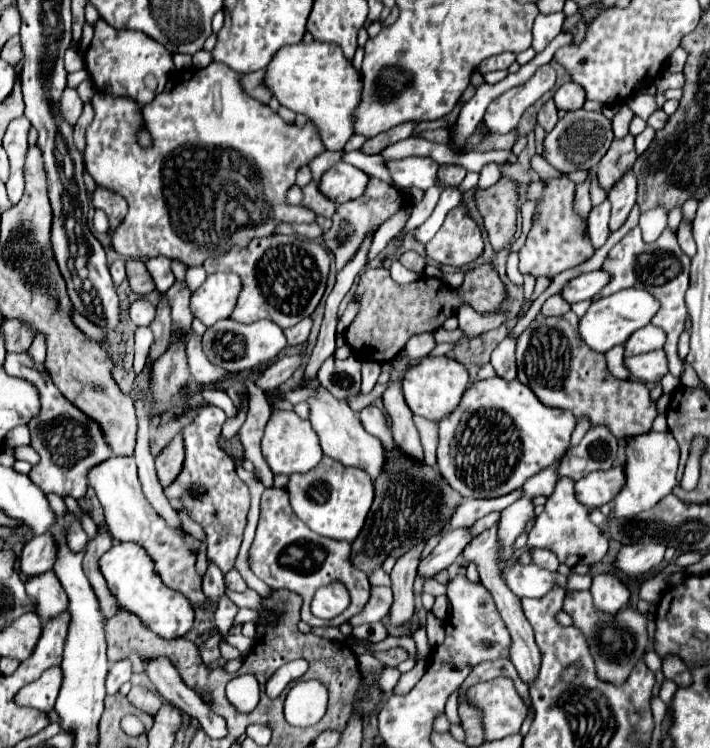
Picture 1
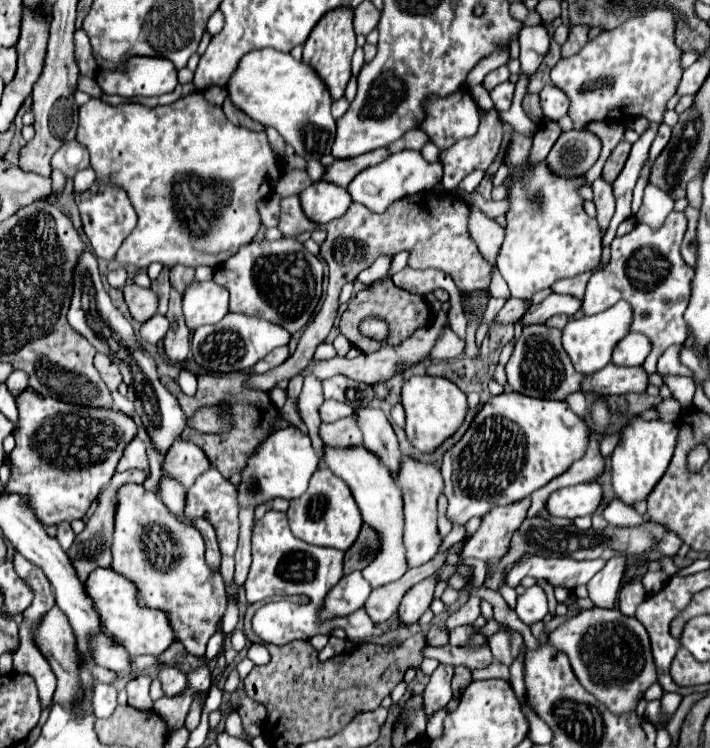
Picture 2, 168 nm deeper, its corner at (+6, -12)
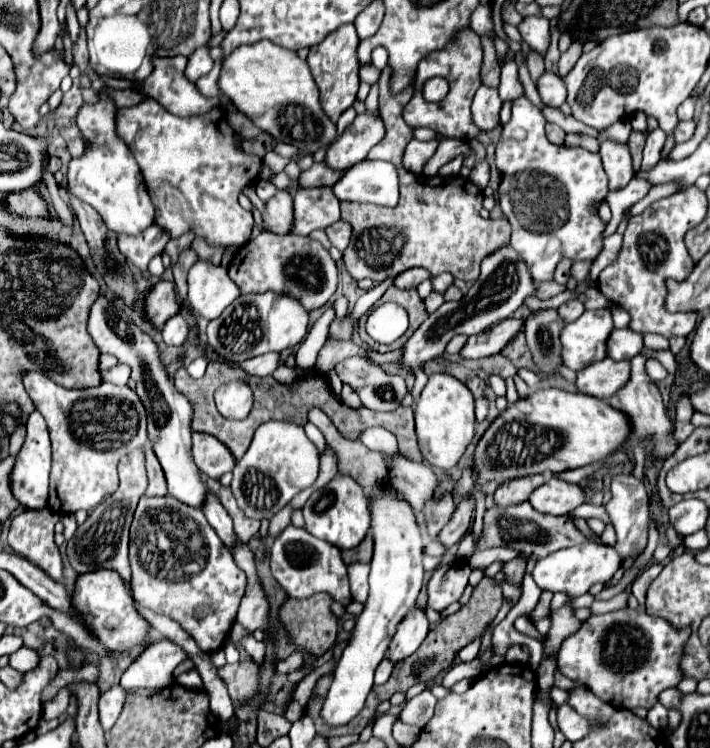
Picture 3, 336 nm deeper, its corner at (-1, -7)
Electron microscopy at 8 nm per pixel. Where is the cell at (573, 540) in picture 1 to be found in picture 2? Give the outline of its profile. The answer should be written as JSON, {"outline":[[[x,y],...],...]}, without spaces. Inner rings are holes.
{"outline":[[[529,556],[523,558],[507,576],[507,584],[511,588],[521,586],[521,580],[525,576],[531,576],[535,580],[545,580],[553,588],[563,586],[567,590],[575,590],[575,586],[587,584],[601,568],[605,566],[605,560],[571,560],[569,557],[541,558],[541,556]]]}

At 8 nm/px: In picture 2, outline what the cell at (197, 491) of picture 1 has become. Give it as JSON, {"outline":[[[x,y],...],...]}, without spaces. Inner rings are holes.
{"outline":[[[209,468],[187,490],[187,518],[207,518],[217,532],[221,554],[233,556],[239,542],[239,506],[235,504],[235,486],[229,484],[215,468]]]}

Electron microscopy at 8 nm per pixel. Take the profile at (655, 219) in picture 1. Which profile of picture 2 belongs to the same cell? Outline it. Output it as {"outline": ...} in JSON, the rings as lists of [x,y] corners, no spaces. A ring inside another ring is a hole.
{"outline":[[[647,184],[643,204],[635,214],[637,222],[645,222],[645,224],[651,224],[653,228],[659,228],[659,224],[663,224],[663,220],[673,210],[673,206],[675,206],[675,200],[667,192],[663,192],[661,188],[655,188],[653,184]]]}

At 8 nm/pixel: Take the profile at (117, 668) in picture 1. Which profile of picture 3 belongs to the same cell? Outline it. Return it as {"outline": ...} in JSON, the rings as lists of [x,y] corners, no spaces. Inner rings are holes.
{"outline":[[[120,685],[110,687],[108,691],[102,693],[100,697],[100,723],[104,729],[110,729],[116,719],[120,717],[126,701],[126,691]]]}

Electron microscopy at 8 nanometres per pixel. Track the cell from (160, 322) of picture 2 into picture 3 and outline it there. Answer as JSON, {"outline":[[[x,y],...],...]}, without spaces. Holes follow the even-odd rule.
{"outline":[[[182,313],[174,315],[164,327],[162,327],[162,339],[166,345],[182,345],[190,337],[190,323],[184,319]]]}

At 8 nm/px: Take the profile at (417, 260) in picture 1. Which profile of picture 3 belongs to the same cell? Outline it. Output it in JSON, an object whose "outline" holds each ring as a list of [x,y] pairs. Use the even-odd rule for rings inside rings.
{"outline":[[[412,267],[412,269],[402,271],[402,273],[396,277],[394,285],[396,285],[398,289],[412,289],[412,287],[418,287],[422,281],[426,281],[426,279],[430,279],[430,277],[432,277],[432,275],[430,275],[426,269],[422,269],[422,267]]]}

